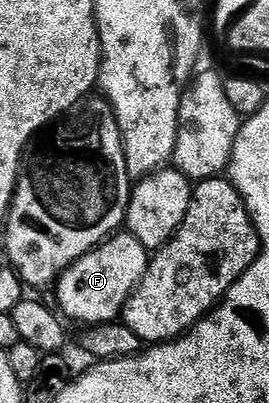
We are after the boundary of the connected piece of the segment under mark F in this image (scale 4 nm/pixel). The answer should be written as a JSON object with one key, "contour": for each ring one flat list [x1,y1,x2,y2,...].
{"contour":[[128,231,118,232,108,241,102,241,58,279,55,292,61,304,60,312,70,322,78,321,84,327,116,322,127,299,143,279,150,260,150,250,145,249,143,243,139,243,139,239,132,237]]}

